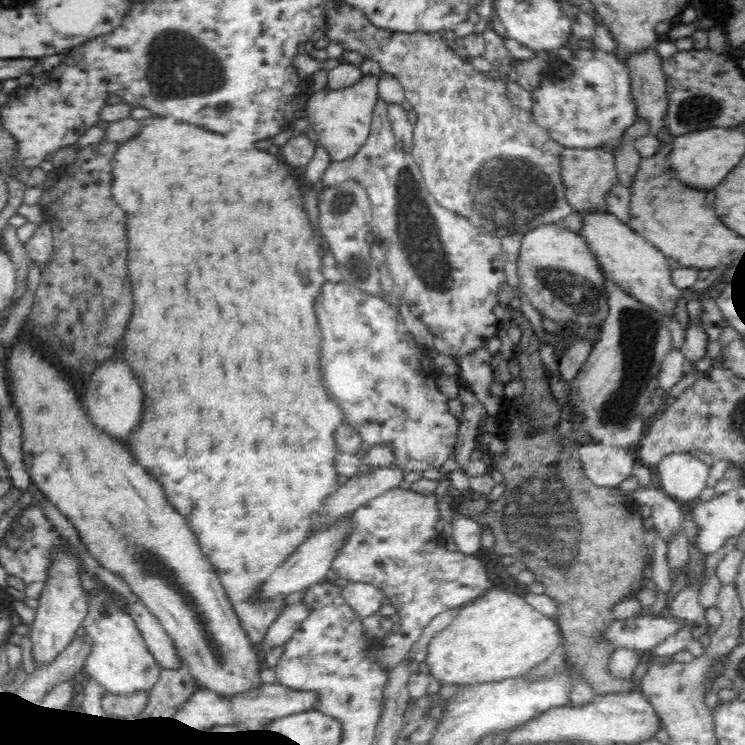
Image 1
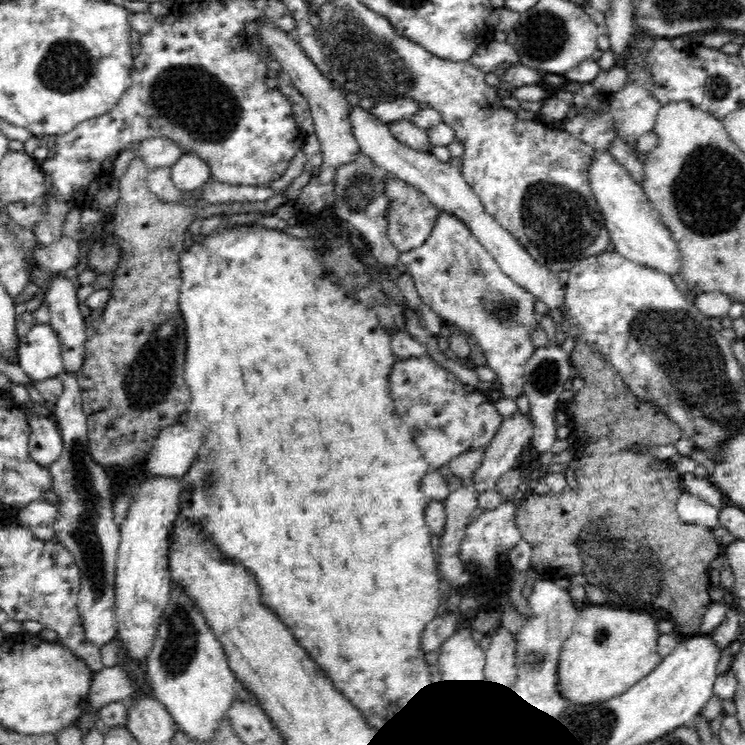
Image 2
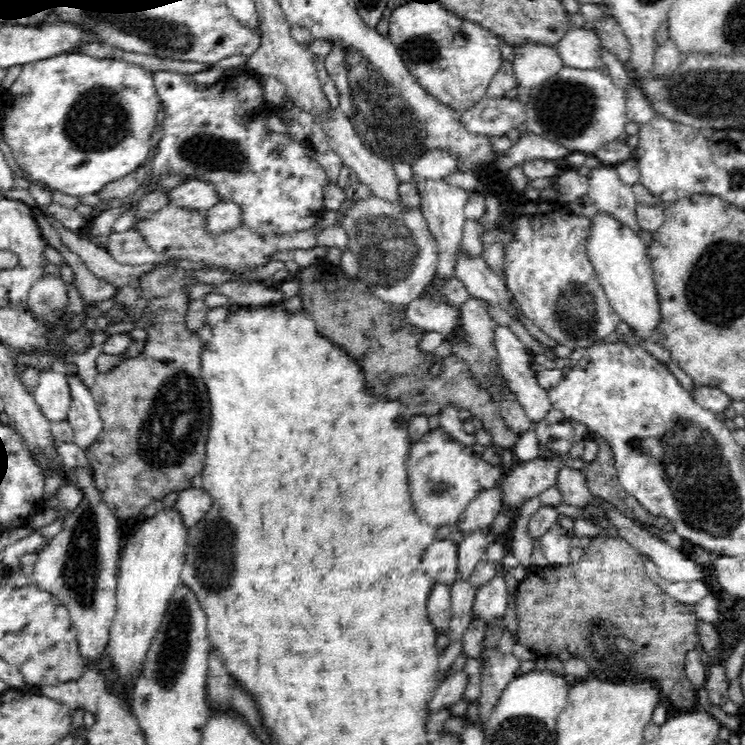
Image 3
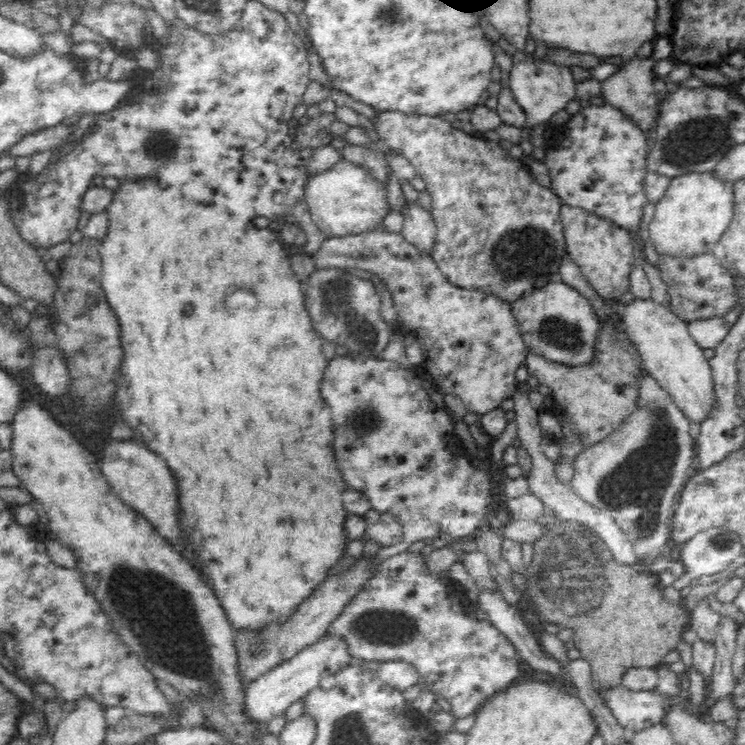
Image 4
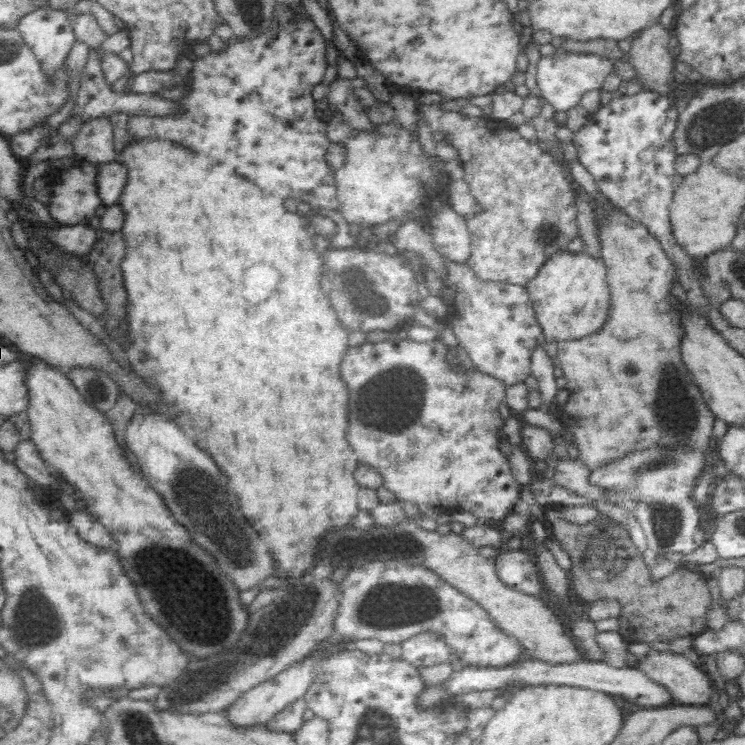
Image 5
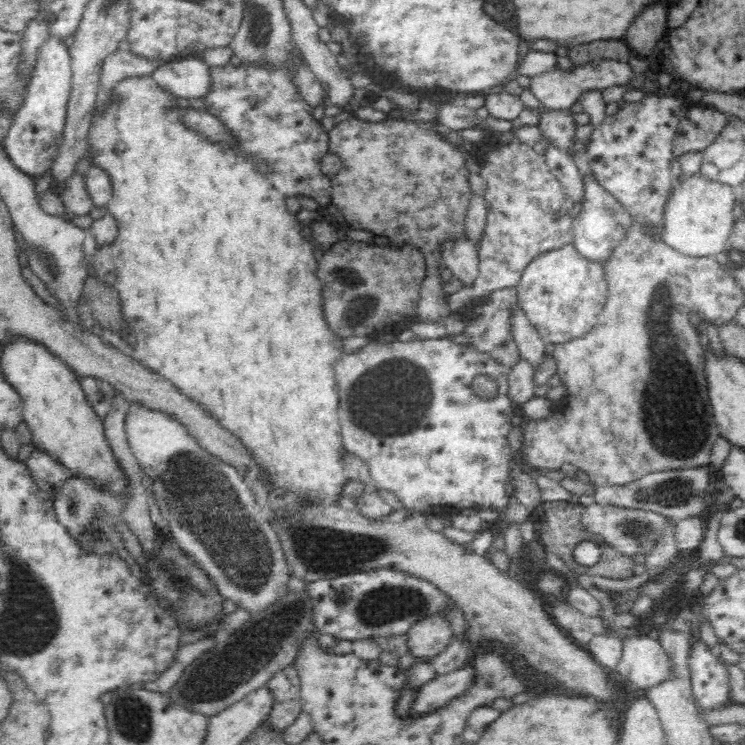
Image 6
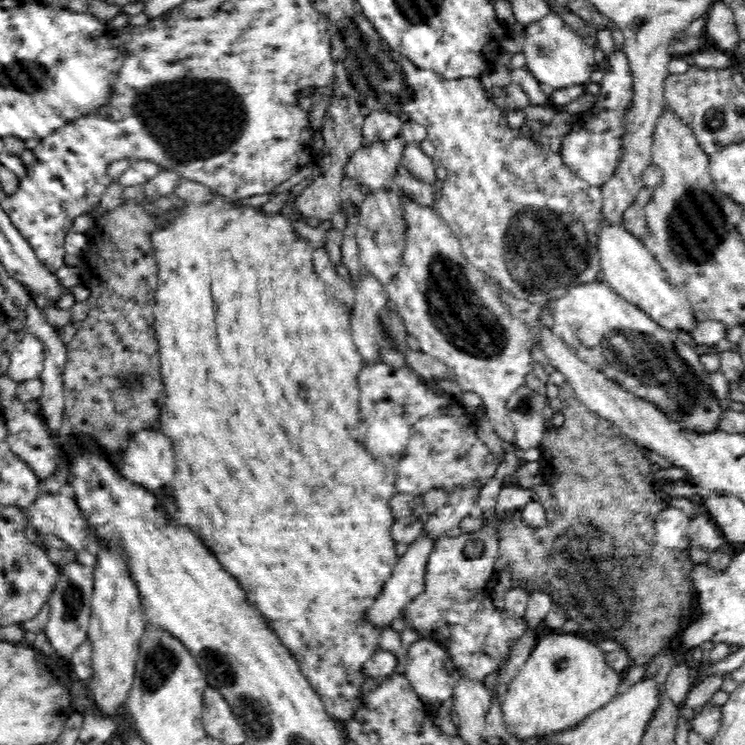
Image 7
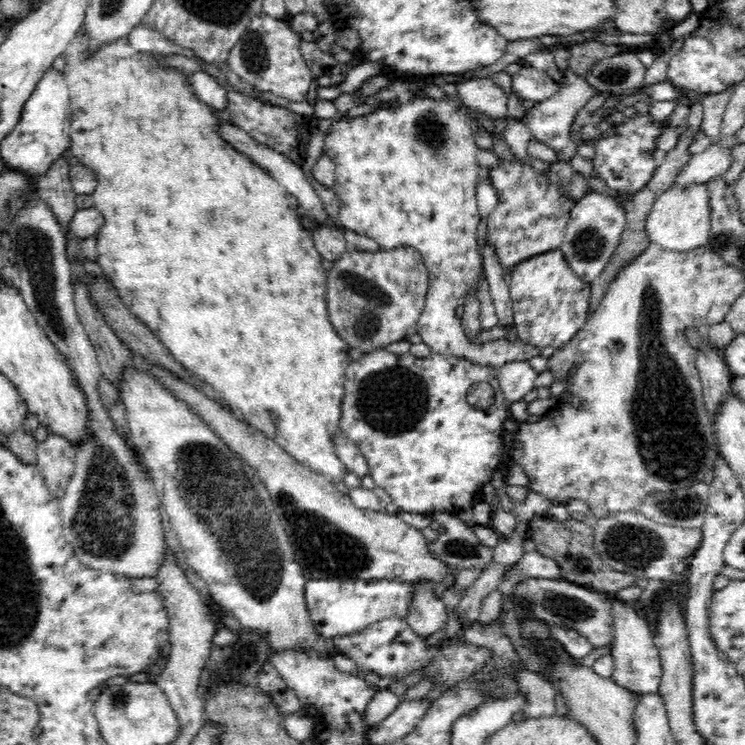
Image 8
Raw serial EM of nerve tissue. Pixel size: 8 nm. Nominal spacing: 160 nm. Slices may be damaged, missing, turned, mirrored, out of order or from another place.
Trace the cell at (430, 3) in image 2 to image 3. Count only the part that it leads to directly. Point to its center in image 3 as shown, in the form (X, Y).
(448, 57)

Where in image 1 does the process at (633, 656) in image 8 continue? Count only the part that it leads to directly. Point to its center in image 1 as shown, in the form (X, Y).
(678, 691)

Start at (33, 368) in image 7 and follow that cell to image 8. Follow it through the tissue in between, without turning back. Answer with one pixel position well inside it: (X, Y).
(0, 399)

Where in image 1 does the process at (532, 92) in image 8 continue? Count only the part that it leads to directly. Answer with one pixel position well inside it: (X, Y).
(531, 18)

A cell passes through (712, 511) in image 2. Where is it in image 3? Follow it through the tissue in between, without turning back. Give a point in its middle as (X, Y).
(689, 593)

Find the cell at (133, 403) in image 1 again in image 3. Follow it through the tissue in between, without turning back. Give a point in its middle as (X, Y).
(193, 504)

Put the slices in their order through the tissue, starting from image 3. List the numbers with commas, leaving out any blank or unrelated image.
3, 2, 7, 1, 4, 5, 6, 8

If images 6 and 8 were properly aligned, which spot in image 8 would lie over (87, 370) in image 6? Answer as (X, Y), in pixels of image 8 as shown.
(79, 352)

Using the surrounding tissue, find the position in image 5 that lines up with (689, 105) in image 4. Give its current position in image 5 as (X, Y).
(714, 87)

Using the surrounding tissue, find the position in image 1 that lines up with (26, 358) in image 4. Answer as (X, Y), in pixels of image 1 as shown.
(25, 252)

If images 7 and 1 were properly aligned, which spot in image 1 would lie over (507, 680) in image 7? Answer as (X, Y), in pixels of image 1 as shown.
(448, 616)

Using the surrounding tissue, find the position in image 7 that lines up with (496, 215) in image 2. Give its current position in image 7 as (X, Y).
(482, 244)

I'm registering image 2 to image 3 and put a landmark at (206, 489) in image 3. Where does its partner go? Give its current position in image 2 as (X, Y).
(195, 422)

